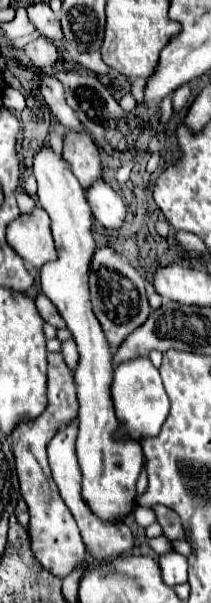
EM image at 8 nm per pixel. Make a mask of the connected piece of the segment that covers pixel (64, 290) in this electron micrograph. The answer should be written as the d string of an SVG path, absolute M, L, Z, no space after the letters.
M43 147L33 161L33 175L37 177L39 191L37 201L51 217L51 233L57 249L57 259L47 261L41 267L41 289L57 307L65 327L71 331L77 343L79 363L75 369L77 399L79 399L79 437L77 457L83 473L83 497L87 505L109 521L123 519L133 509L135 483L143 467L143 449L135 441L115 441L113 433L119 421L111 403L113 381L113 353L103 335L103 329L93 313L89 293L89 261L97 249L93 239L93 215L85 199L85 191L73 177L63 157L57 157L51 147Z

